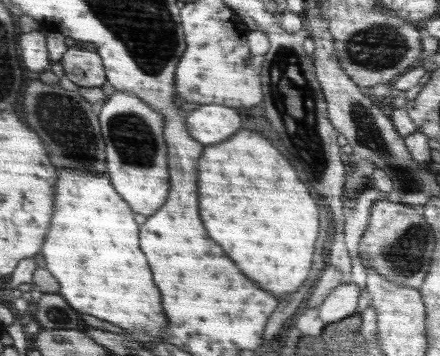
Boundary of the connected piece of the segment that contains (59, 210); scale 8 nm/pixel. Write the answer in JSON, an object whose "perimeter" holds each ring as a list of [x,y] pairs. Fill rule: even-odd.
{"perimeter":[[[72,168],[58,170],[58,184],[54,186],[54,224],[50,224],[50,232],[46,232],[42,258],[46,270],[58,282],[64,300],[80,314],[90,314],[122,328],[158,332],[160,336],[160,330],[166,324],[160,292],[152,282],[144,252],[138,248],[138,224],[134,222],[134,212],[112,183],[107,174],[90,174]]]}

